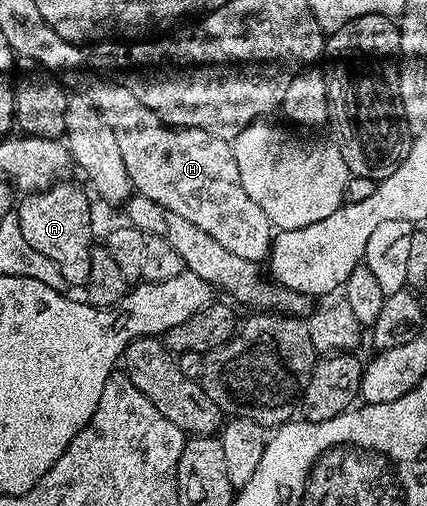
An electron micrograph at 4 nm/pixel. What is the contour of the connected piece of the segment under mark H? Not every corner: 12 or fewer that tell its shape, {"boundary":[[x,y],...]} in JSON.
{"boundary":[[127,86],[84,94],[135,191],[261,263],[272,227],[233,145]]}

